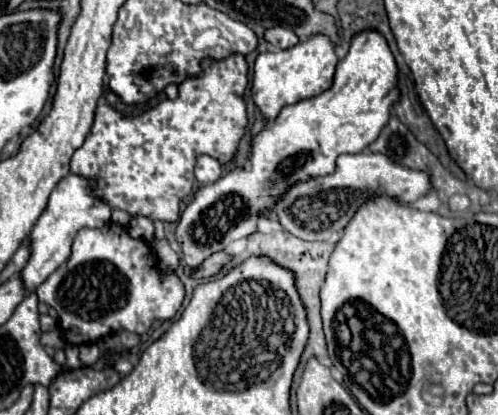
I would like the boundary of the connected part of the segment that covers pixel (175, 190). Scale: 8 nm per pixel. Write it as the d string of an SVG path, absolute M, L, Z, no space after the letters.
M229 55L223 61L205 59L203 75L199 79L187 79L179 85L177 99L165 99L157 107L137 115L123 117L105 103L99 103L95 109L95 119L85 143L71 157L71 173L81 175L89 181L95 181L91 195L109 203L113 209L123 209L131 215L143 215L151 221L177 223L179 207L193 189L193 167L199 155L211 155L219 163L231 163L241 137L247 129L247 109L245 109L245 87L247 87L247 63L243 55Z

